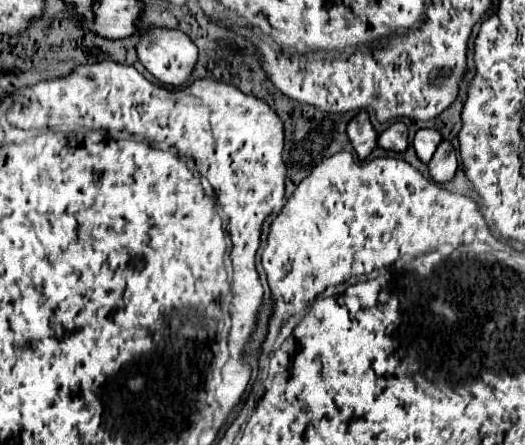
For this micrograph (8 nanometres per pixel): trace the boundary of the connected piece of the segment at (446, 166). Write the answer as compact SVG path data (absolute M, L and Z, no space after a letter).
M443 141L433 159L429 161L429 173L433 177L435 183L447 183L455 177L455 171L457 171L457 155L455 155L455 149L451 147L449 141Z

